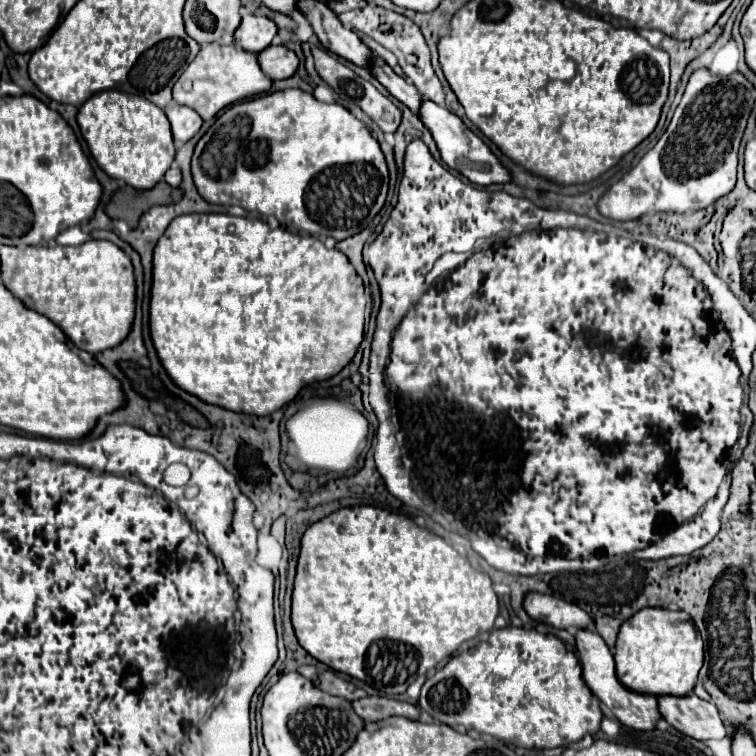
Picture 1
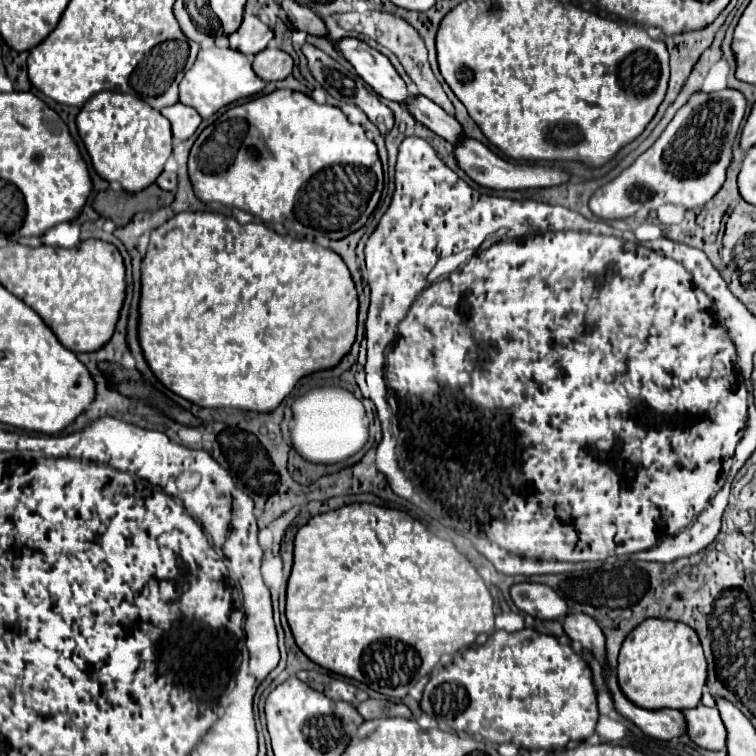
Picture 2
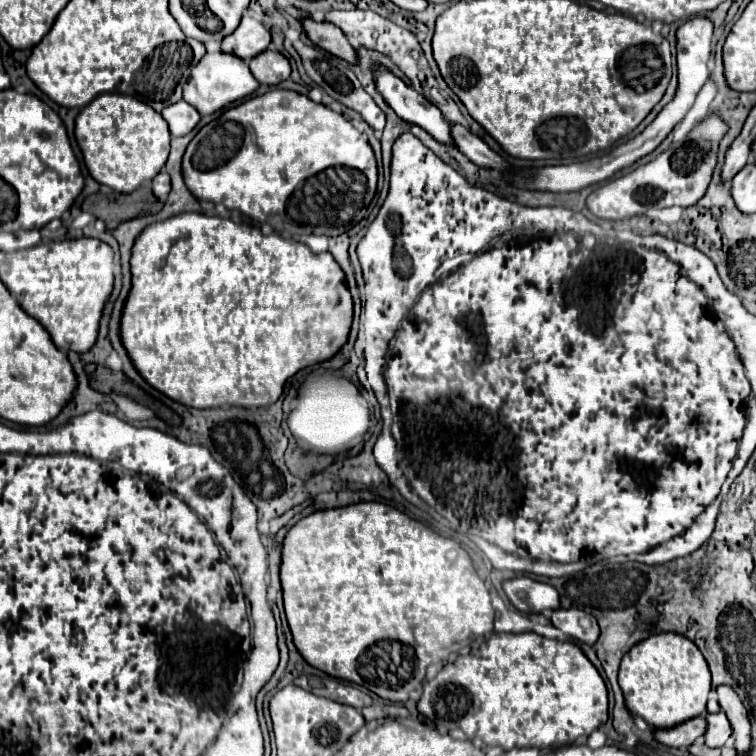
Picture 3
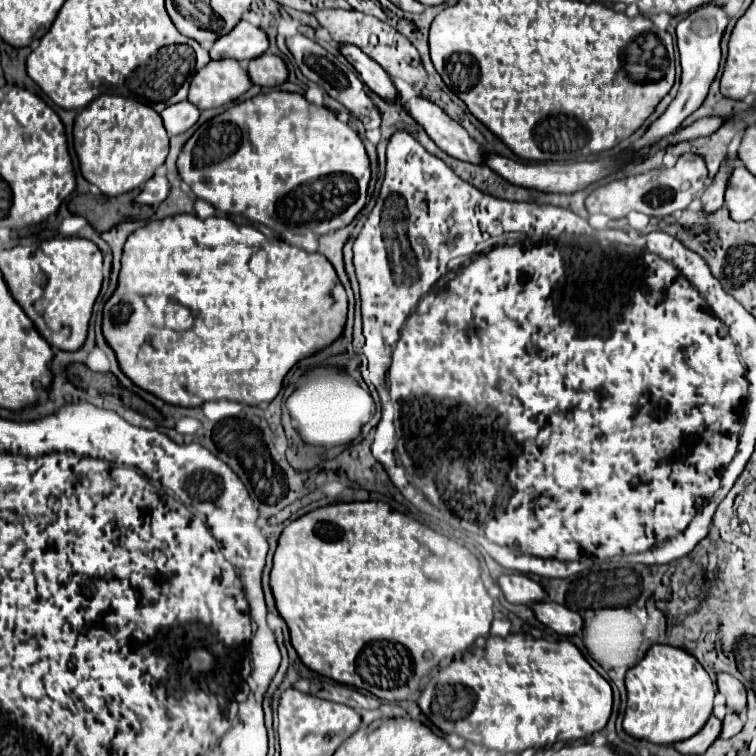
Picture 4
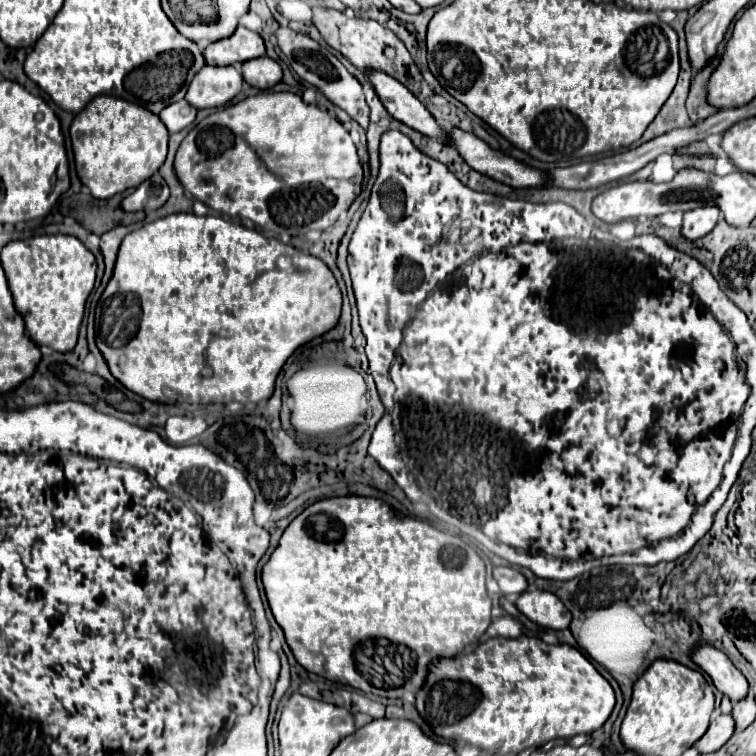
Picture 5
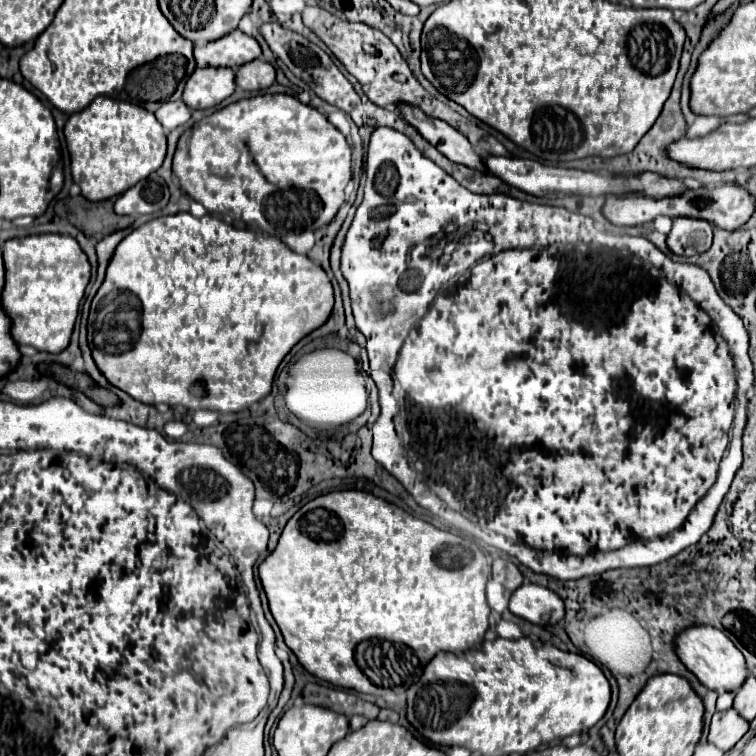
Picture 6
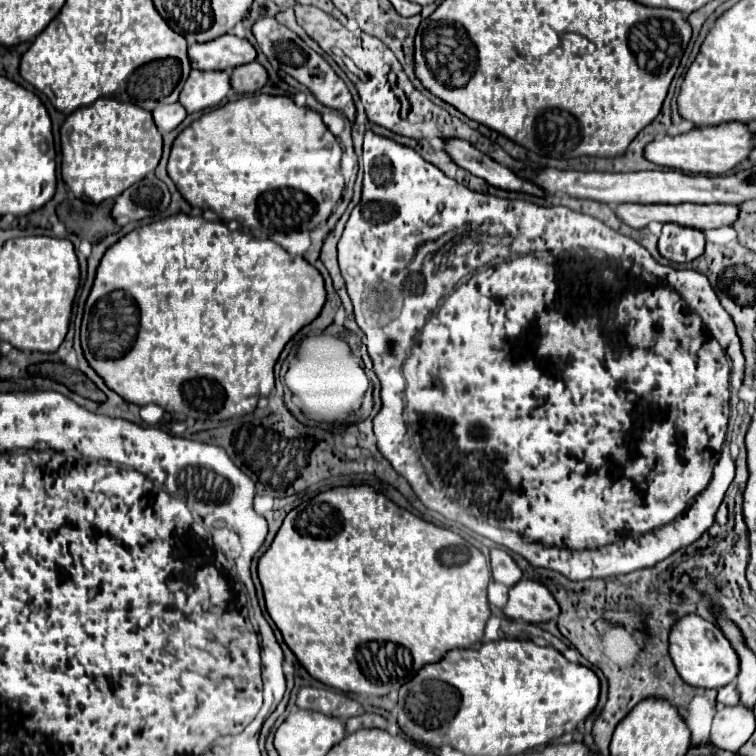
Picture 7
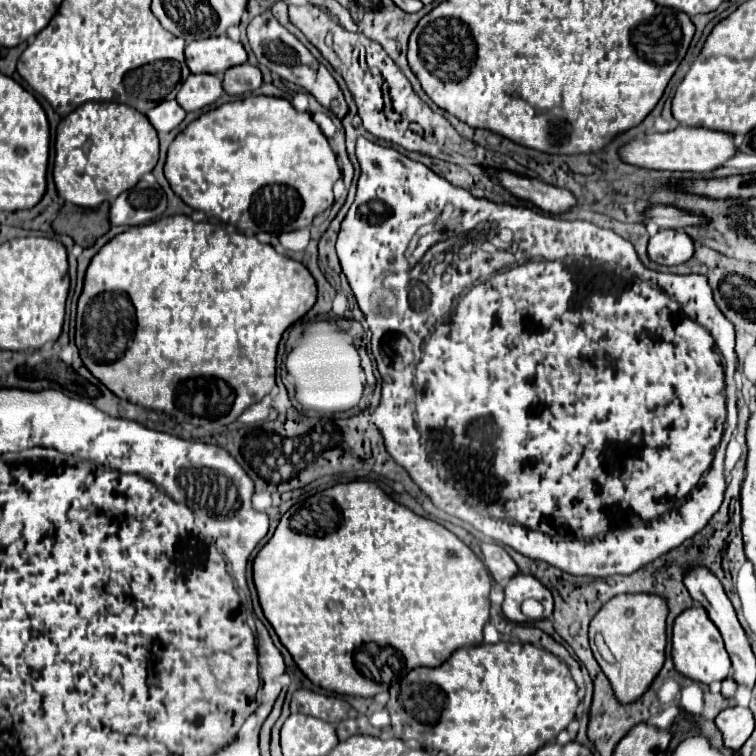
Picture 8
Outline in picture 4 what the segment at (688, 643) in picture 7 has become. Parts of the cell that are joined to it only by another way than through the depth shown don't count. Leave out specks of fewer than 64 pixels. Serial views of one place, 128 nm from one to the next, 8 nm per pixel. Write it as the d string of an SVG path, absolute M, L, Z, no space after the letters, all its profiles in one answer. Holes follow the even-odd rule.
M720 674L716 684L718 684L718 690L726 696L728 710L738 714L738 716L742 716L746 712L746 690L744 690L742 682L736 680L734 676Z

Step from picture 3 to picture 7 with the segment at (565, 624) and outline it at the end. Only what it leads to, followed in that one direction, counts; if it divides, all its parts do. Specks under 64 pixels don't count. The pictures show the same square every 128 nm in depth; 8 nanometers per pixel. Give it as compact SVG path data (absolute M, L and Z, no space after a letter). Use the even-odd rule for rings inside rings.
M520 580L510 588L510 598L504 614L512 620L524 620L530 624L540 624L556 620L560 616L560 606L546 586L534 580Z

